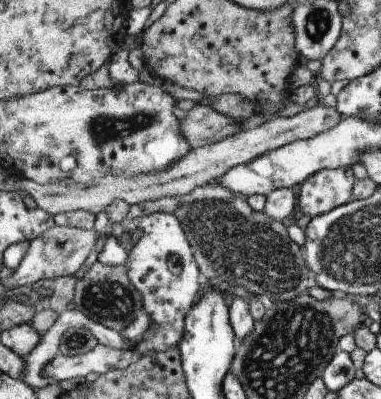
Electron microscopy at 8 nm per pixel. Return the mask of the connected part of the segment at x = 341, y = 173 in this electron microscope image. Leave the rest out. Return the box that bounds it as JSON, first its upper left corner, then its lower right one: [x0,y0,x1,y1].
[299,166,356,218]

